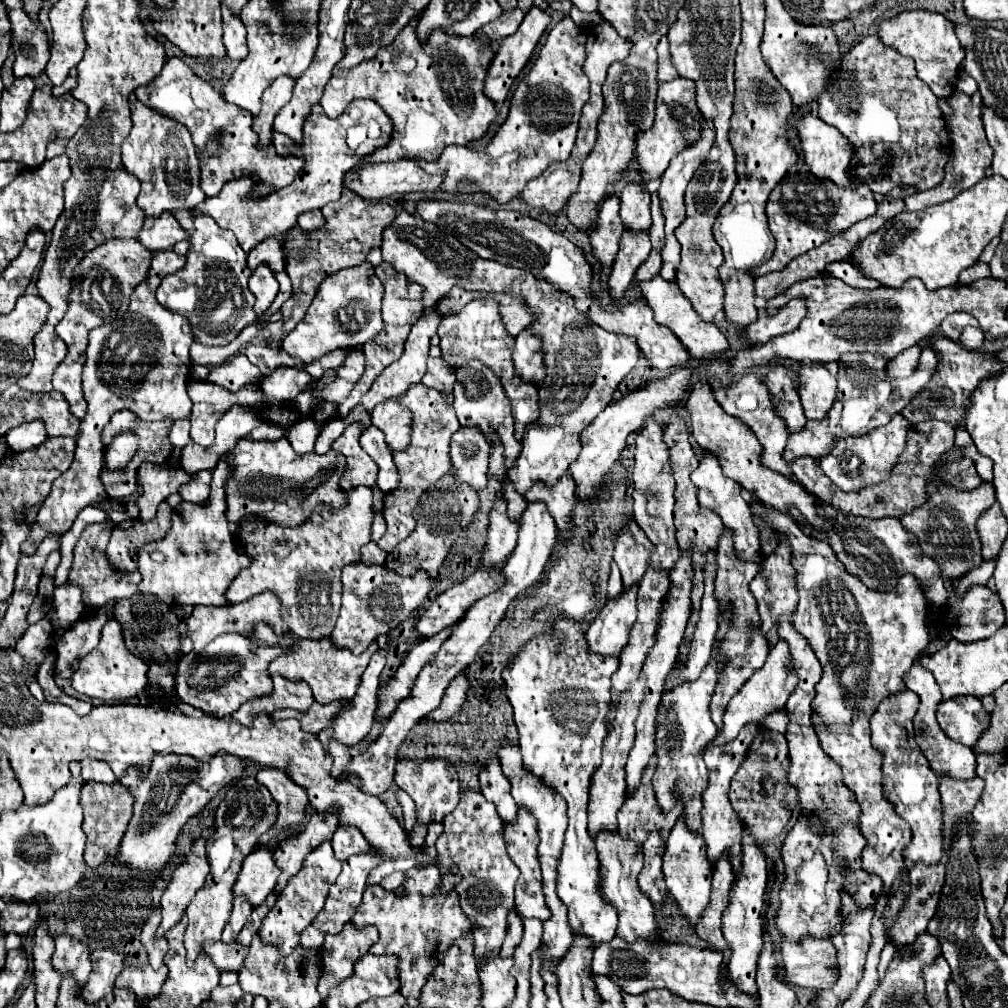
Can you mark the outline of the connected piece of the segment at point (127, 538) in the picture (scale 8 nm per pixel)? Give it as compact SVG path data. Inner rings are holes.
M168 504L158 508L158 516L152 522L130 520L118 524L110 536L106 558L118 572L134 572L138 570L138 548L148 542L158 542L166 538L166 532L172 528L174 510Z

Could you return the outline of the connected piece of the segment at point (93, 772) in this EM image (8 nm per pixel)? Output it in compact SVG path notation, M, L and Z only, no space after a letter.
M84 758L80 764L82 764L82 778L86 782L88 780L96 780L96 782L104 782L104 784L114 784L116 782L114 772L104 762L92 760L92 758Z

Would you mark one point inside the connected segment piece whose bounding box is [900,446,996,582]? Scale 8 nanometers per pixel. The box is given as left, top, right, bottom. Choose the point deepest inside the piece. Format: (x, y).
(945, 527)

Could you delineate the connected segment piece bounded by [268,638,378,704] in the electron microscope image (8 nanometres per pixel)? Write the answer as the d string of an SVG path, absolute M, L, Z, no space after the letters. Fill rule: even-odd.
M294 638L292 652L272 660L268 666L268 672L270 674L282 674L288 680L300 680L300 678L306 680L312 688L314 700L320 704L328 704L328 702L338 700L338 698L350 700L354 696L358 684L360 684L360 676L362 676L364 668L368 666L370 656L376 650L378 650L376 640L366 648L364 654L352 656L352 652L348 652L348 650L340 650L340 648L330 646L330 642L326 638L322 638L322 640L296 640ZM322 642L326 642L326 646Z

